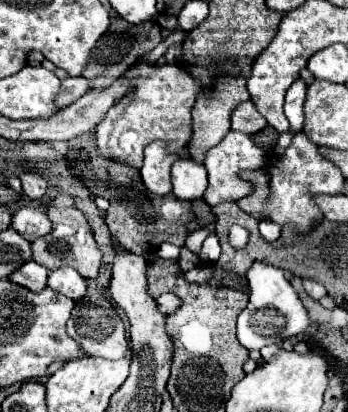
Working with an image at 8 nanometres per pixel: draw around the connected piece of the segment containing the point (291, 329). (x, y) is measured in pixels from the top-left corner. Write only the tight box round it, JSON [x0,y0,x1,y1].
[237,263,311,351]

